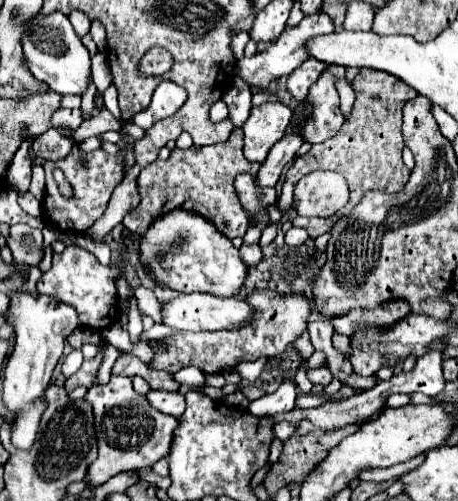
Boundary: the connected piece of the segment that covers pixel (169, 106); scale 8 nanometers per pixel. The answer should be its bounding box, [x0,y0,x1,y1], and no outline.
[132,80,187,130]

